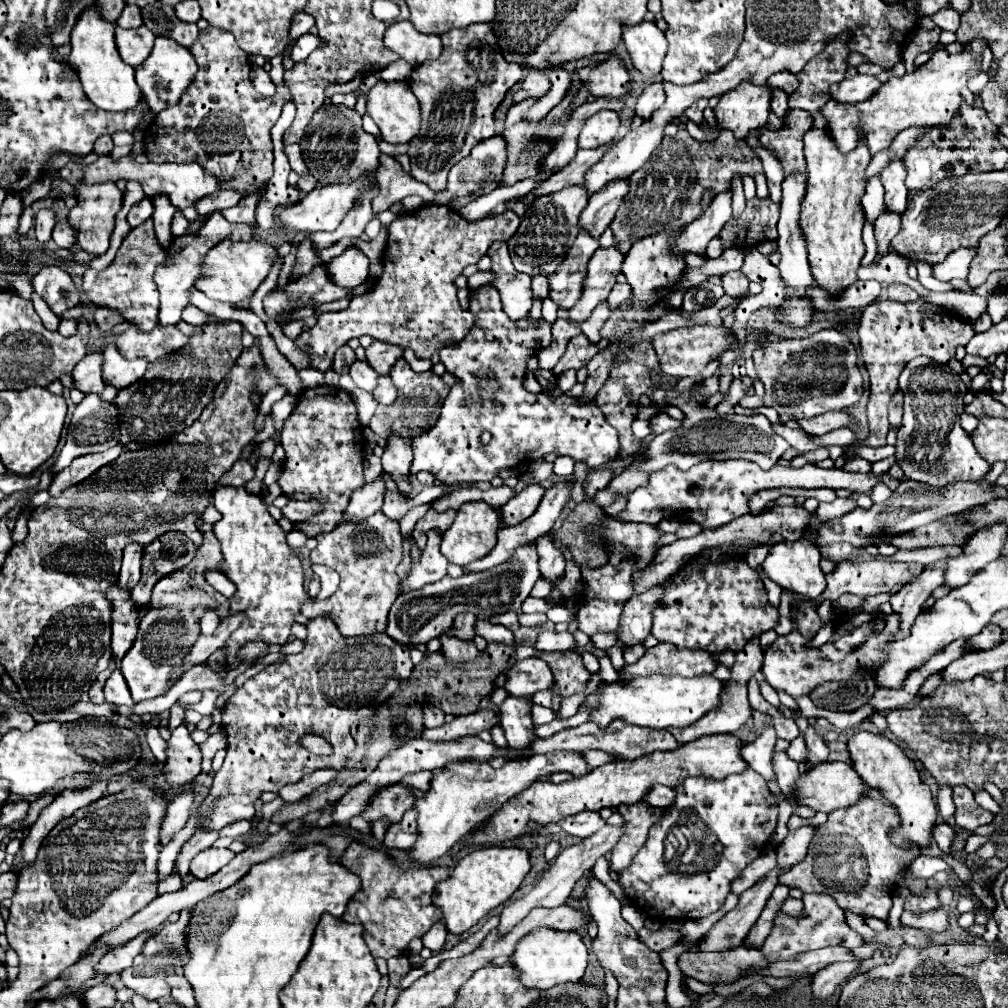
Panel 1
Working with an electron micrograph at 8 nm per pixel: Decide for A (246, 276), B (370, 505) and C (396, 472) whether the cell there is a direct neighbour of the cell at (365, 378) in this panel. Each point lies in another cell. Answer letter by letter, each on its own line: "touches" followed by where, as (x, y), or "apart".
A: apart
B: apart
C: apart

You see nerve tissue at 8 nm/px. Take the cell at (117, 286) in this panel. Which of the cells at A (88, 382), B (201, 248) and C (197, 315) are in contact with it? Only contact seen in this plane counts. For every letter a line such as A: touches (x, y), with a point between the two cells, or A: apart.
A: apart
B: touches (156, 286)
C: apart

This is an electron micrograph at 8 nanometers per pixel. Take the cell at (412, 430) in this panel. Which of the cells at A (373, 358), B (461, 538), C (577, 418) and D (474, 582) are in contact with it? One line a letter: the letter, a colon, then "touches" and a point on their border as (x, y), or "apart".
A: touches (393, 365)
B: apart
C: touches (437, 418)
D: apart

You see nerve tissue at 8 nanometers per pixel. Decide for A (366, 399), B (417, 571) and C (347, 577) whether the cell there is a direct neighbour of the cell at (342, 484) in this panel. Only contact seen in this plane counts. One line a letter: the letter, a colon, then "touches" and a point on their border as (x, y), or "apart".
A: touches (356, 411)
B: apart
C: touches (329, 531)

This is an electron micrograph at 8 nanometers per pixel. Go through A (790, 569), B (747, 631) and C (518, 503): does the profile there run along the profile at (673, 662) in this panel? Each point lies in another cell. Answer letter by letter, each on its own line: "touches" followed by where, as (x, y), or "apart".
A: apart
B: touches (688, 648)
C: apart

